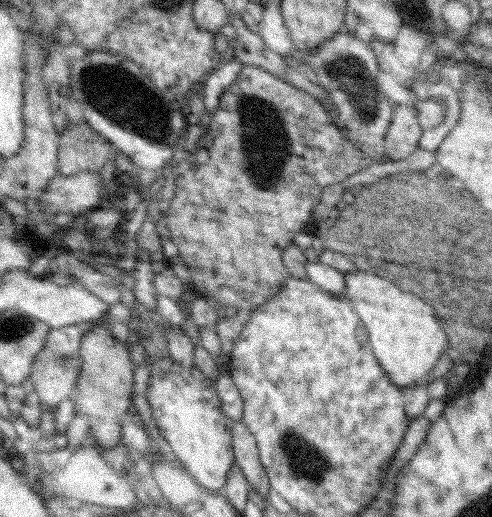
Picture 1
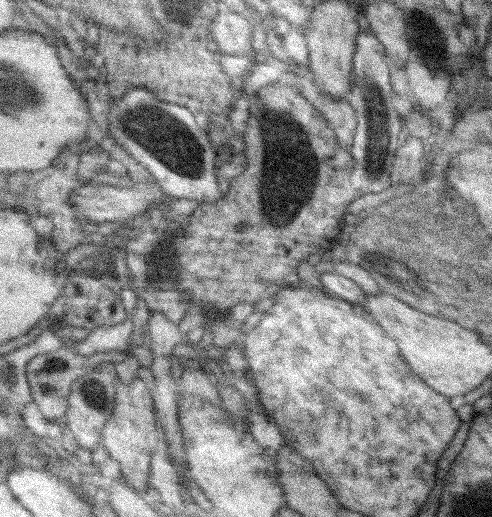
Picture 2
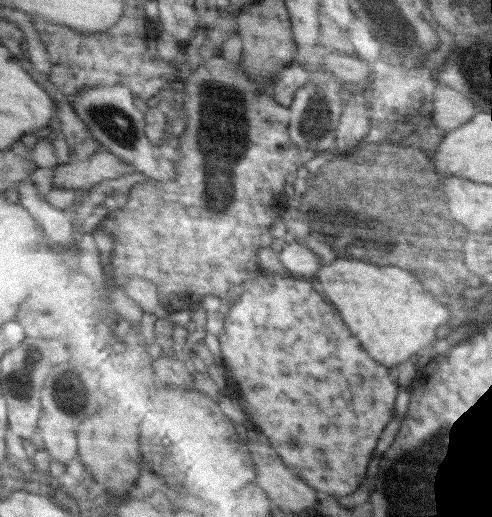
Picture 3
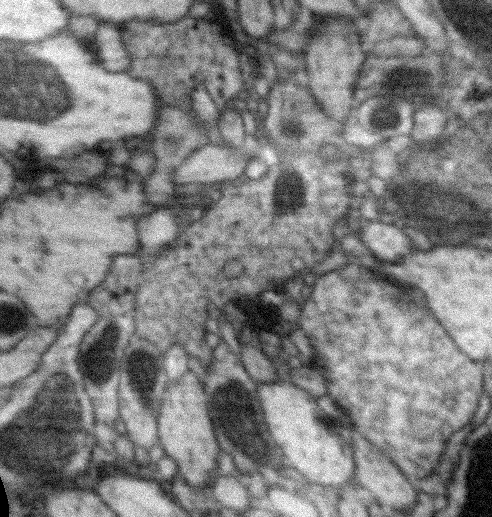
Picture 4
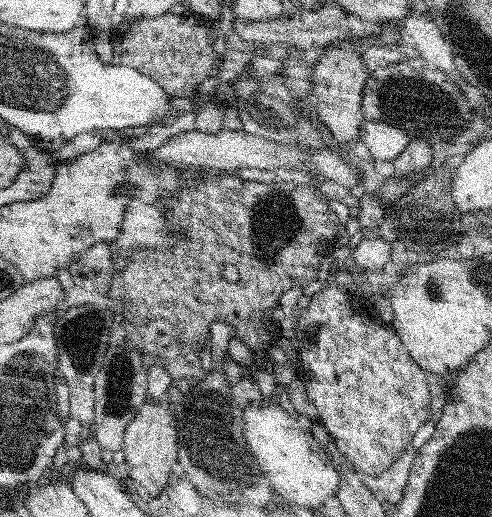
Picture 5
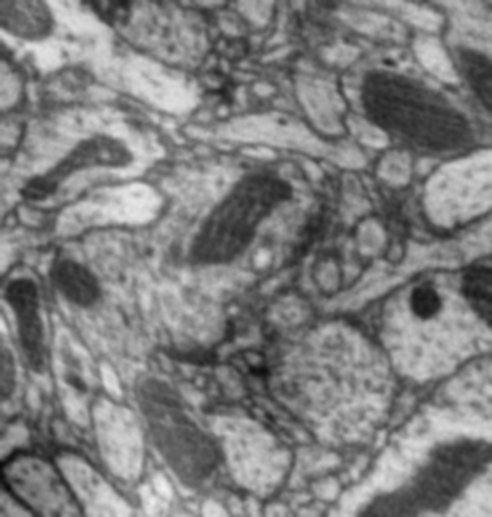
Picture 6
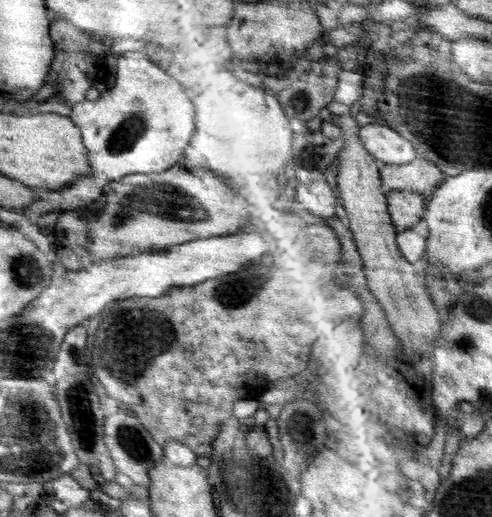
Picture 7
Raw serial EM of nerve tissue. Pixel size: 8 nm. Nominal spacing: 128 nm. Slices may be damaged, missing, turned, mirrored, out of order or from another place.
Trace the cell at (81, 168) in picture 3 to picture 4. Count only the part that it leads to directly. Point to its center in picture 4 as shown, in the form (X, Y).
(209, 163)

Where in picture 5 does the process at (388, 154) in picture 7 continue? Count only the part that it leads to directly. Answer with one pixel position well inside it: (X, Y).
(384, 141)

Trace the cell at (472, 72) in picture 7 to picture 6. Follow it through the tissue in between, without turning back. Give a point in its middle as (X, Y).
(428, 50)

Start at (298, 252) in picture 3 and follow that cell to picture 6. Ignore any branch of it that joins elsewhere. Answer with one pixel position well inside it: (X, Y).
(371, 238)

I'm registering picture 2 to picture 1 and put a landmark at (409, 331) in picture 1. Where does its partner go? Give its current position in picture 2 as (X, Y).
(443, 351)

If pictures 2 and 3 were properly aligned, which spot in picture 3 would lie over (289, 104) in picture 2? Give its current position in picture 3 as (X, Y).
(219, 68)

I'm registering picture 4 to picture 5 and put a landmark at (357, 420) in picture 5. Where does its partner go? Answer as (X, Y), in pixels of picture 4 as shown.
(392, 413)

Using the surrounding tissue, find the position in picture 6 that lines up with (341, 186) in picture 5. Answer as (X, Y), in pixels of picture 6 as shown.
(321, 157)

